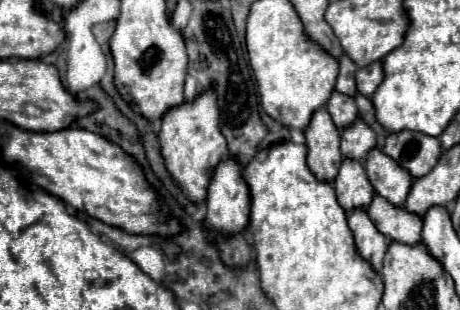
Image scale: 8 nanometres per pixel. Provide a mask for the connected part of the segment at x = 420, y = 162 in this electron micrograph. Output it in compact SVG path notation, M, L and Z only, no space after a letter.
M404 130L402 134L390 134L386 138L384 154L408 170L412 178L422 178L436 166L442 148L438 146L438 138Z

